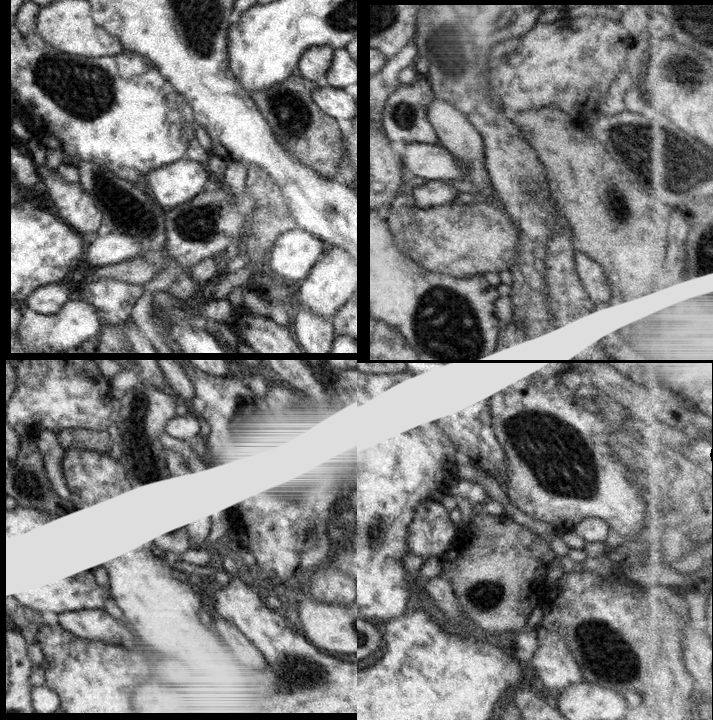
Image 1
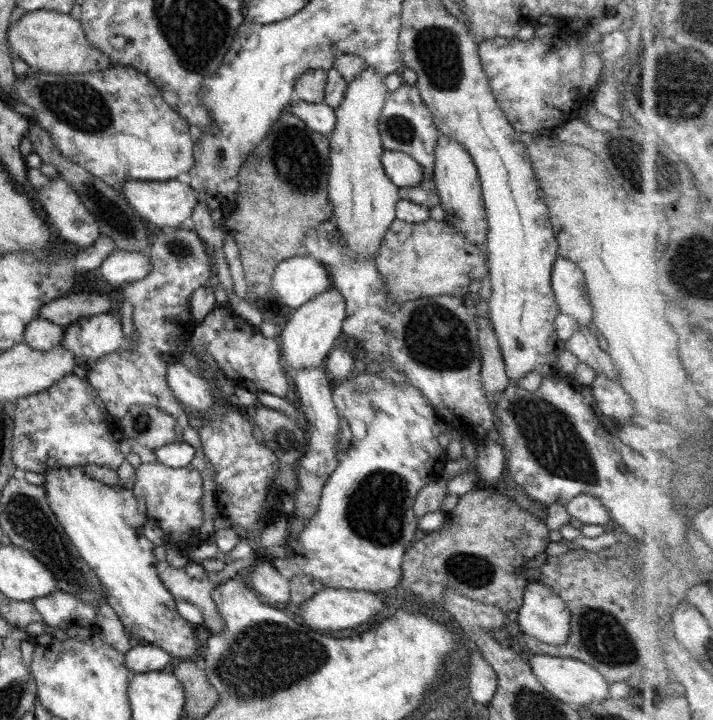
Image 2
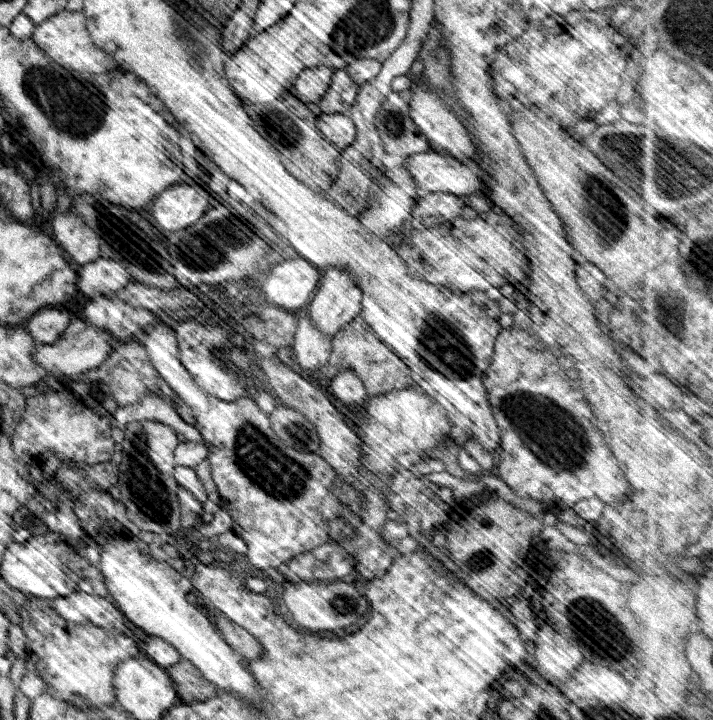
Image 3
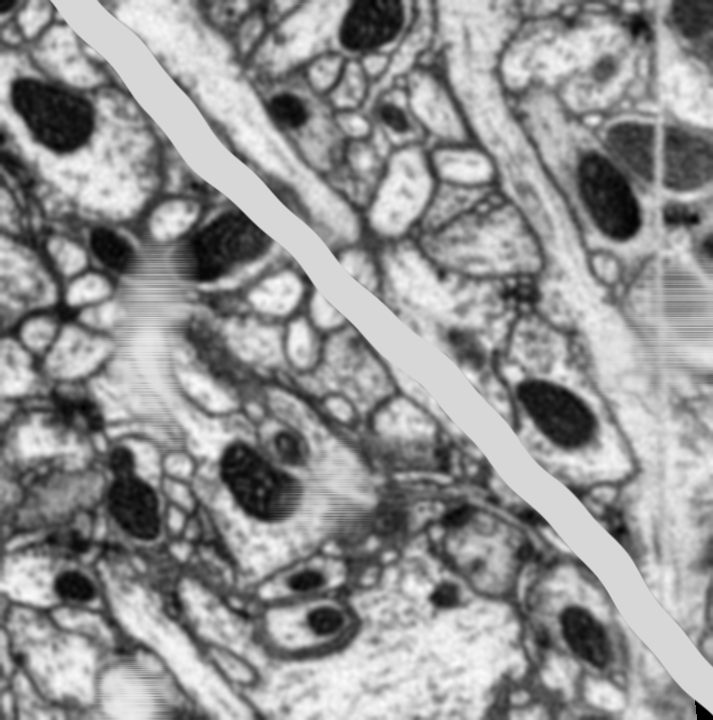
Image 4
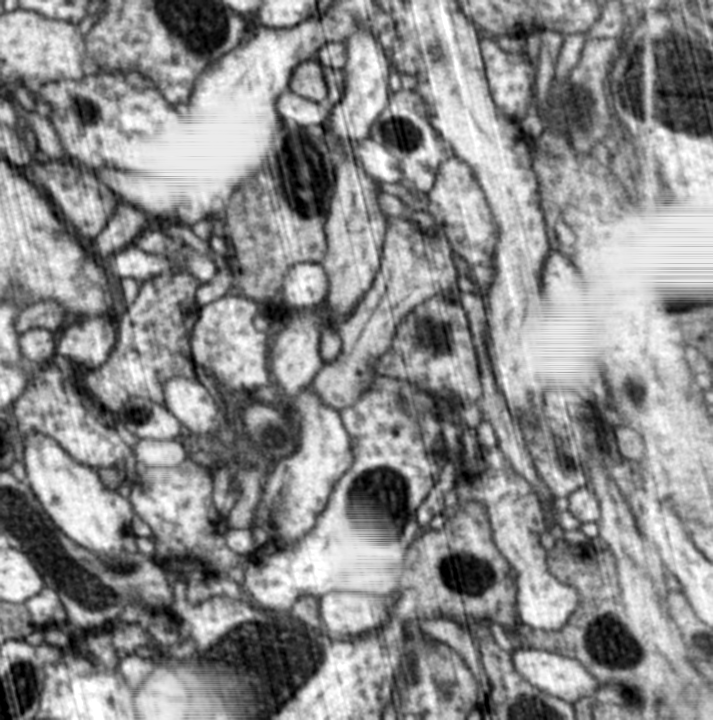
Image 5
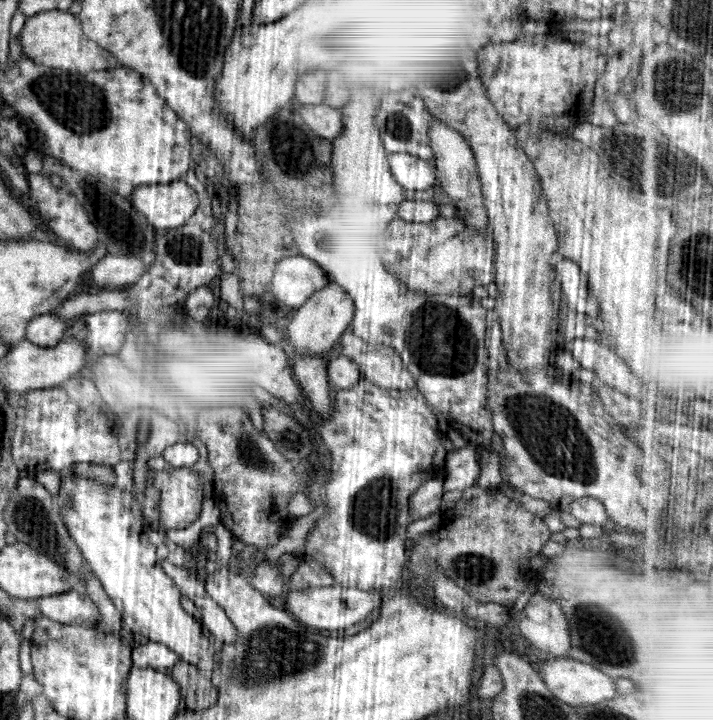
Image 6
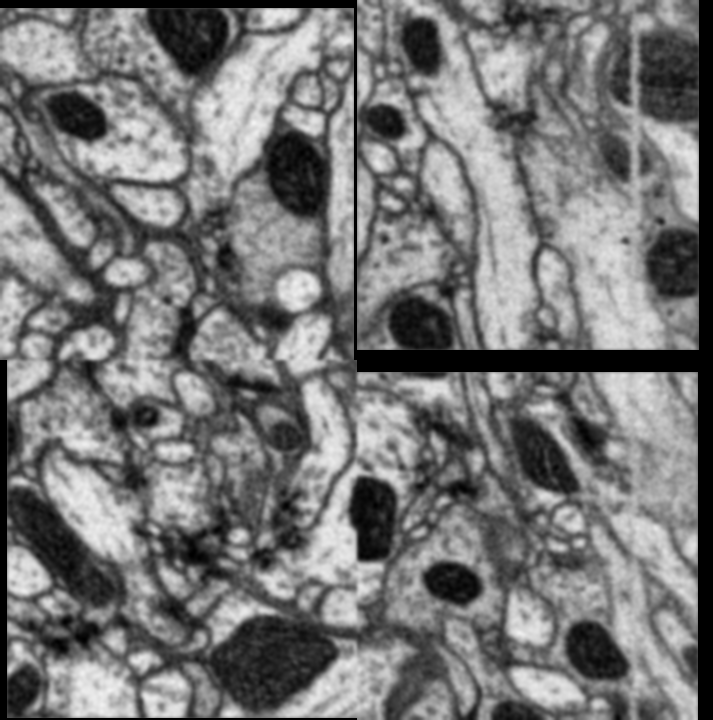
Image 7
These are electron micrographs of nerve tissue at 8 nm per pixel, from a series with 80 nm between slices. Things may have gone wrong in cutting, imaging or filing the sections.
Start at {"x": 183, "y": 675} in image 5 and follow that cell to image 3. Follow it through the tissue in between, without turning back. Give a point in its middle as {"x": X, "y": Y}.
{"x": 194, "y": 687}

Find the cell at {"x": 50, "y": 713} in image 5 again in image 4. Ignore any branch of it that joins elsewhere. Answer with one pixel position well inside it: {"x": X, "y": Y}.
{"x": 66, "y": 667}

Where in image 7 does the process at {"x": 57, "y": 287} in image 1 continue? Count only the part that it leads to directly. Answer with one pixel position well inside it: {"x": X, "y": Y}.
{"x": 38, "y": 347}

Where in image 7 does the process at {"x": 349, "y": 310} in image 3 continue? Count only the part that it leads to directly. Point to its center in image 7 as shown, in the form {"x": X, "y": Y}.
{"x": 297, "y": 356}

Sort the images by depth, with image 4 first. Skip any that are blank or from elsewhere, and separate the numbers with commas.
4, 3, 1, 6, 2, 7, 5

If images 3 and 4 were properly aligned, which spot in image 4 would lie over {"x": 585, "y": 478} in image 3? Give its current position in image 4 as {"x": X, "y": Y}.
{"x": 600, "y": 464}

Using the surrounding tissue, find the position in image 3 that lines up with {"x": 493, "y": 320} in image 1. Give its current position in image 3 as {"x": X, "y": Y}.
{"x": 488, "y": 336}

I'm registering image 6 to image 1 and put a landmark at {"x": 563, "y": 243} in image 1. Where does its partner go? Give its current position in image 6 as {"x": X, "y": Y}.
{"x": 555, "y": 252}

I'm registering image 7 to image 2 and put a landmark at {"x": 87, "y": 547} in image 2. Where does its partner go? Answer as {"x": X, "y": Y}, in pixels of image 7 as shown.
{"x": 93, "y": 544}

